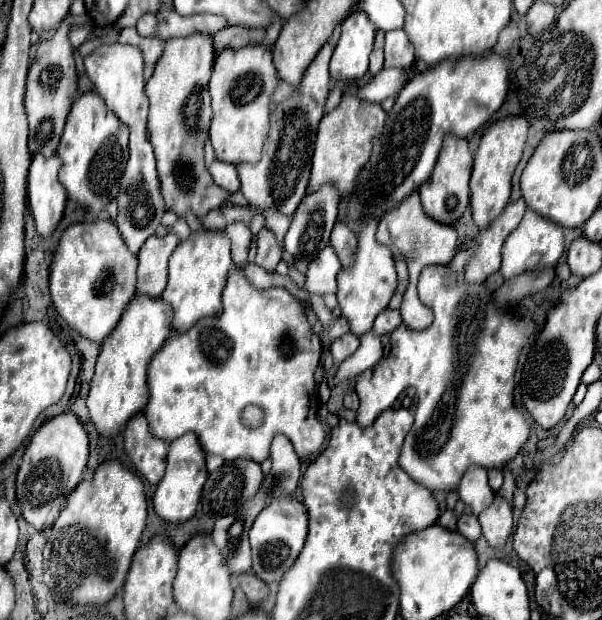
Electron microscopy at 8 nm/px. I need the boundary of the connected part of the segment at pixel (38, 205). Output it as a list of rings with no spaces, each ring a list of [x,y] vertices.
[[[42,153],[32,157],[28,175],[28,203],[40,235],[48,237],[60,223],[66,207],[66,189],[58,181],[62,161],[58,155],[46,159]]]

